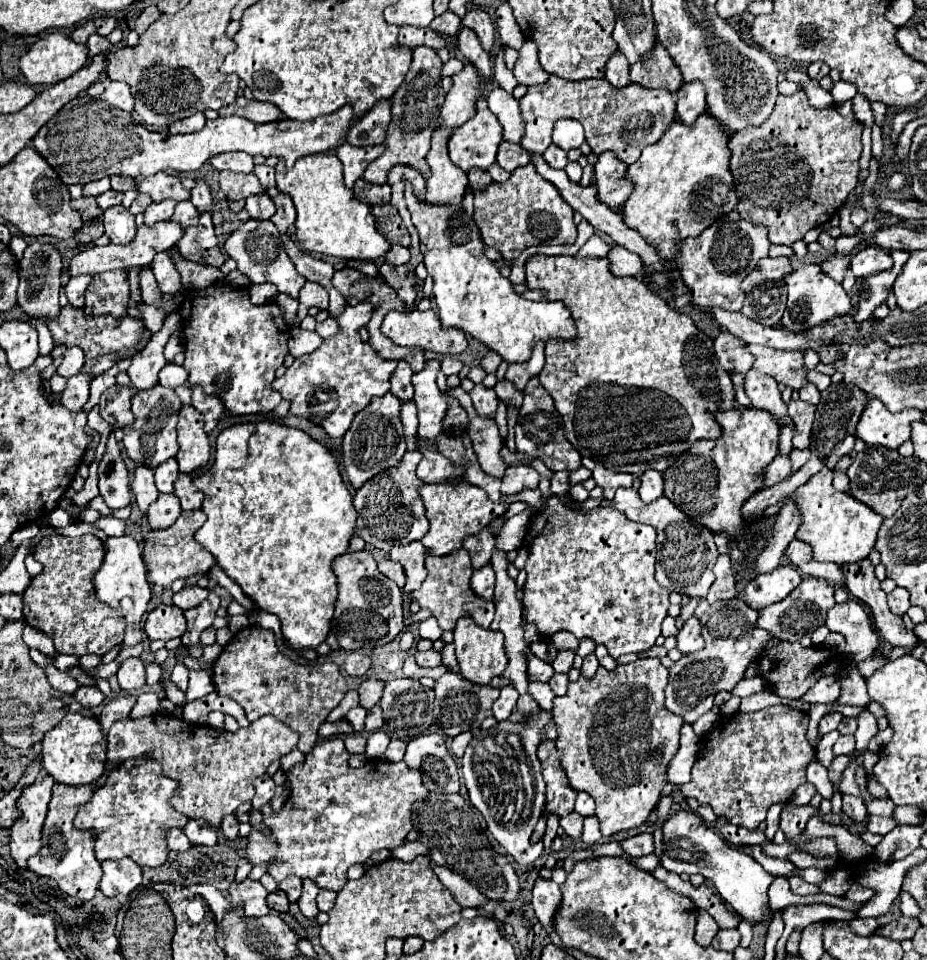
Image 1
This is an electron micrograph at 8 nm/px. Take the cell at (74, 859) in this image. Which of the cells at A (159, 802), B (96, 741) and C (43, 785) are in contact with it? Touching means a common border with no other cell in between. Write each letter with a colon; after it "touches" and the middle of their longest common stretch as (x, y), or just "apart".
A: touches (88, 828)
B: touches (75, 785)
C: touches (42, 826)

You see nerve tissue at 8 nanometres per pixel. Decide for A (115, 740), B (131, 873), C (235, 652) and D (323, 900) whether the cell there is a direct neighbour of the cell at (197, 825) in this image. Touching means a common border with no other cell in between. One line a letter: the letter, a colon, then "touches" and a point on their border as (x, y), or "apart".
A: touches (206, 821)
B: apart
C: apart
D: apart

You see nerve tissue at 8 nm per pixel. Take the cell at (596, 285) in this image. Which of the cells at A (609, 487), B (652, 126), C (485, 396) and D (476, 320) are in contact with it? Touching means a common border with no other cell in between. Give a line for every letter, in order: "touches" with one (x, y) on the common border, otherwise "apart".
A: touches (605, 466)
B: apart
C: apart
D: touches (571, 318)

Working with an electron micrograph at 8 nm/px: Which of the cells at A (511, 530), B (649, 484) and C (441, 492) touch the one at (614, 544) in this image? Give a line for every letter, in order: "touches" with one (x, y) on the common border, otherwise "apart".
A: touches (528, 523)
B: apart
C: touches (542, 508)

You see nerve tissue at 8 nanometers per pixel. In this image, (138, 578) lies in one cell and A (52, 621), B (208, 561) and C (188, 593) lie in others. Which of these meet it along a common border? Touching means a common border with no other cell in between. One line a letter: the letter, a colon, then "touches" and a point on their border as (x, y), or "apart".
A: touches (104, 602)
B: touches (144, 564)
C: apart

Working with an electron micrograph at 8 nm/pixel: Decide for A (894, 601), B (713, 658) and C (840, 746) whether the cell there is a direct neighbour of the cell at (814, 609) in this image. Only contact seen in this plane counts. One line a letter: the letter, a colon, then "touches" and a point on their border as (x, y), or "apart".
A: apart
B: touches (762, 628)
C: apart

